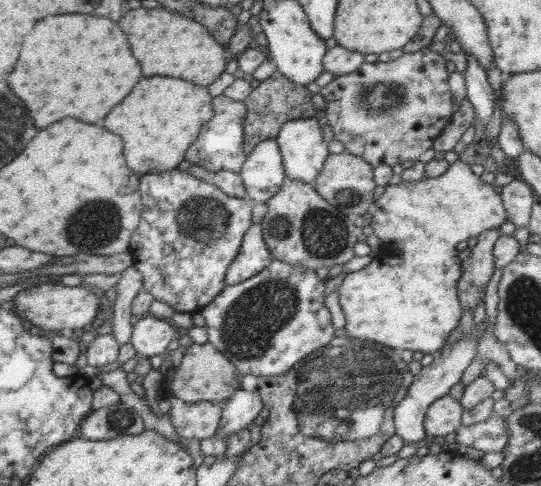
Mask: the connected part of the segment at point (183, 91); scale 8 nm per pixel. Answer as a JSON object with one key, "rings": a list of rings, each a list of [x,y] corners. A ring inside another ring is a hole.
{"rings":[[[173,77],[141,79],[133,91],[111,109],[103,127],[123,137],[125,161],[137,173],[161,173],[177,168],[201,126],[213,119],[212,96],[207,86],[197,87]]]}

